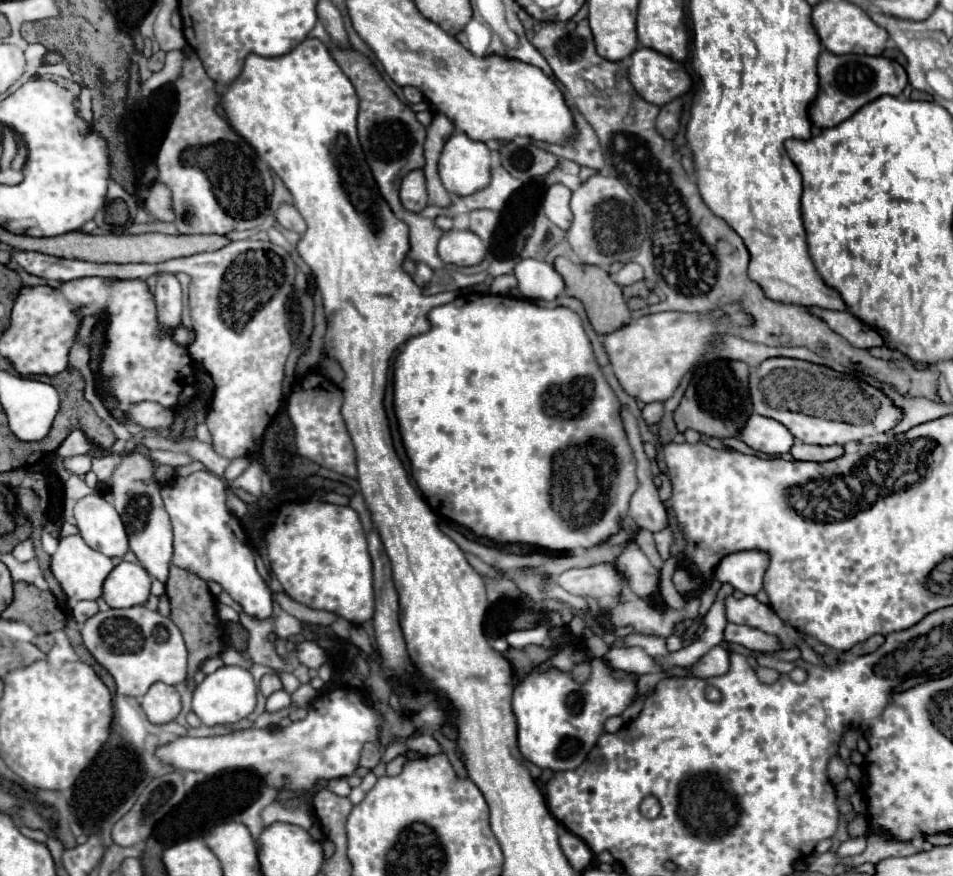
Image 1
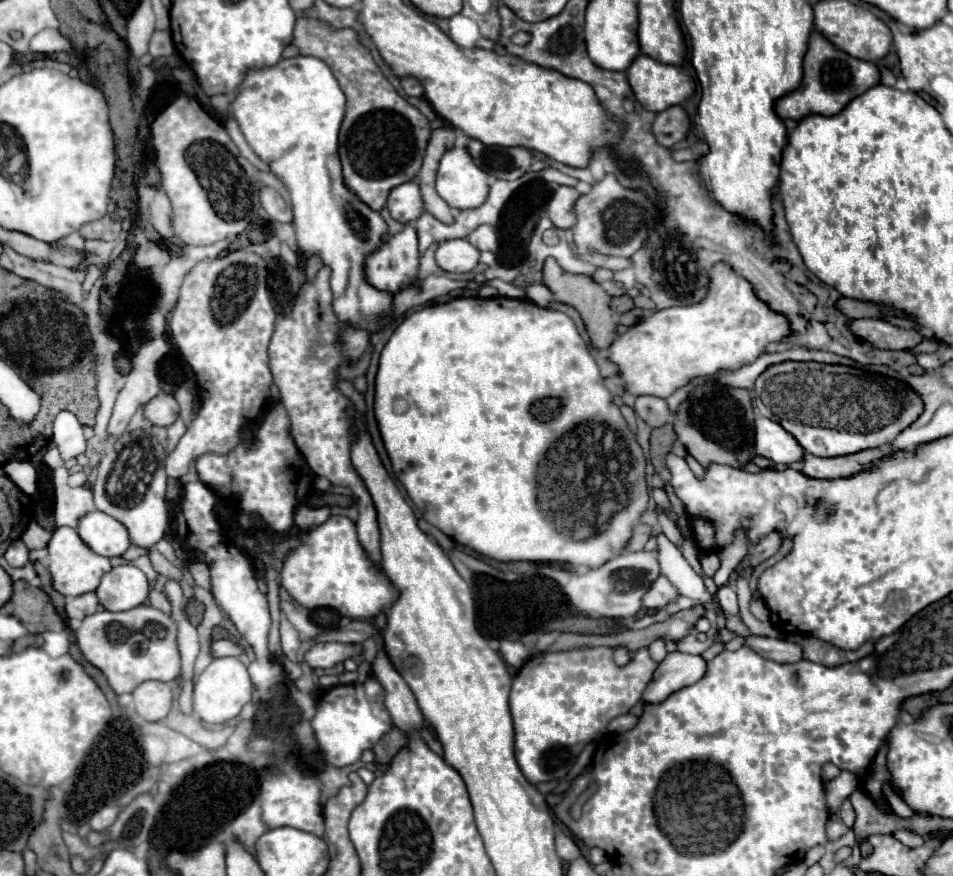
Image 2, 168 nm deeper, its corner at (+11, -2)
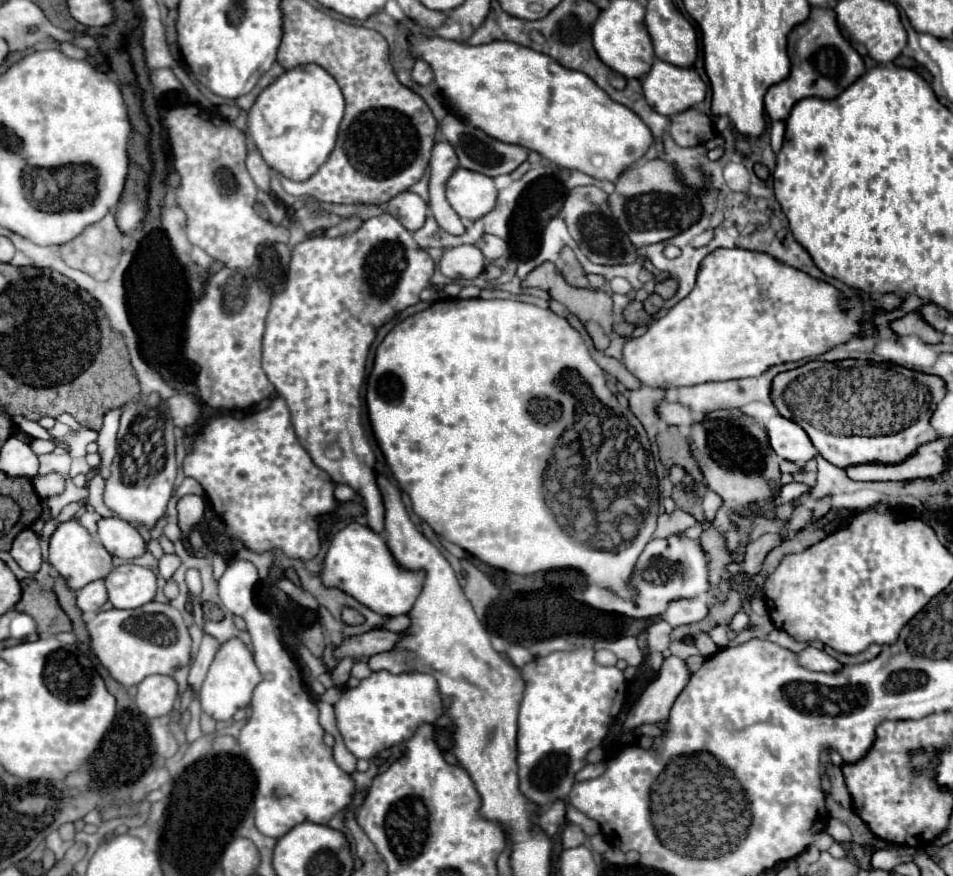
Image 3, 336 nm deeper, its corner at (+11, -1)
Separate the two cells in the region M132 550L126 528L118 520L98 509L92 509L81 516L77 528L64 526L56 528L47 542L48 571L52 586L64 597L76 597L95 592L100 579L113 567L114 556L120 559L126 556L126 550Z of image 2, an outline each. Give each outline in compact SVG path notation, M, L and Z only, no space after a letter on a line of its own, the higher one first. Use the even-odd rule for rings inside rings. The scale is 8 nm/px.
M92 509L85 516L81 516L78 522L78 531L84 545L92 552L115 560L126 556L128 548L132 550L129 535L126 528L118 520L108 516L98 509Z
M56 528L47 542L48 571L52 578L52 586L64 597L76 597L88 592L95 592L100 579L113 567L113 560L99 556L87 548L78 531L74 528Z

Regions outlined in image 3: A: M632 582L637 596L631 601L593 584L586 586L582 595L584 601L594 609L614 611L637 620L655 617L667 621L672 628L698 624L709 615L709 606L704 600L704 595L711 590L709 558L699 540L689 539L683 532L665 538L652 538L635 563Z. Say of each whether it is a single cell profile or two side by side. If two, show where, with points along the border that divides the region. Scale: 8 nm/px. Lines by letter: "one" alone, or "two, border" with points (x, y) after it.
A: two, border (703, 597), (675, 599), (660, 615), (660, 618)

